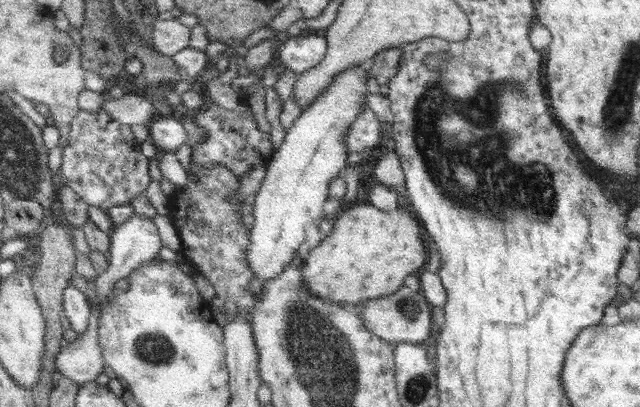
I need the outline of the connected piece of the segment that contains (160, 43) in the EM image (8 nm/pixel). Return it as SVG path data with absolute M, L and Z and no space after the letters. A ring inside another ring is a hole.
M171 18L169 21L157 20L152 33L152 43L163 55L174 57L181 50L191 47L191 35L193 29L183 24L179 18Z

